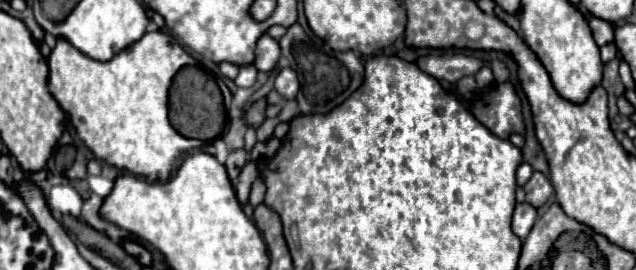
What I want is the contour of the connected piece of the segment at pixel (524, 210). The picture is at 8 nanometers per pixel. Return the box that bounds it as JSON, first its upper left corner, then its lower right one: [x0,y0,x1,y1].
[511,202,537,240]

